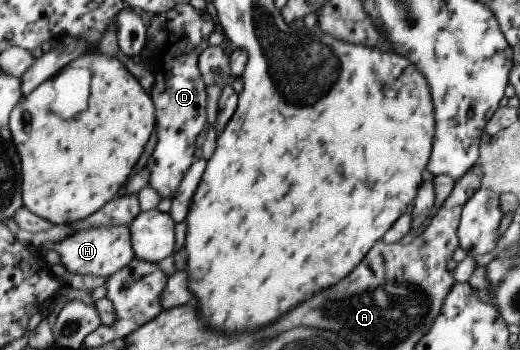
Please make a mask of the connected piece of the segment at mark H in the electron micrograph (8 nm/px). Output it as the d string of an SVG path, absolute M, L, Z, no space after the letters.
M127 226L96 227L70 233L65 239L42 245L46 250L52 249L58 254L59 263L70 275L92 275L109 277L132 259L129 230Z

